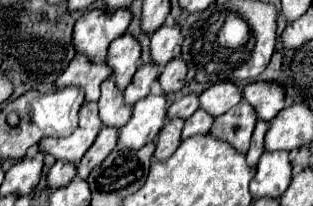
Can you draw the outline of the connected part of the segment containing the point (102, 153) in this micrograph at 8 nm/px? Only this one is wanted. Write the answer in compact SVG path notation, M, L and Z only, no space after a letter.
M103 126L101 128L101 132L99 132L99 136L95 138L95 142L93 142L93 146L87 150L87 154L81 158L81 162L77 164L77 176L81 178L81 180L85 180L87 176L89 176L89 172L95 168L95 166L99 166L109 154L111 154L111 150L117 146L117 134L119 130L115 130L115 128L109 128L109 126Z

